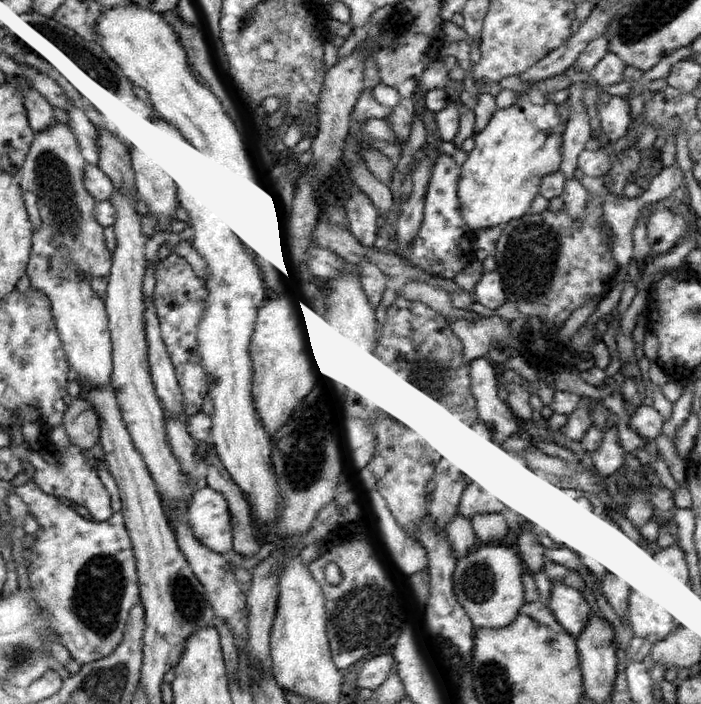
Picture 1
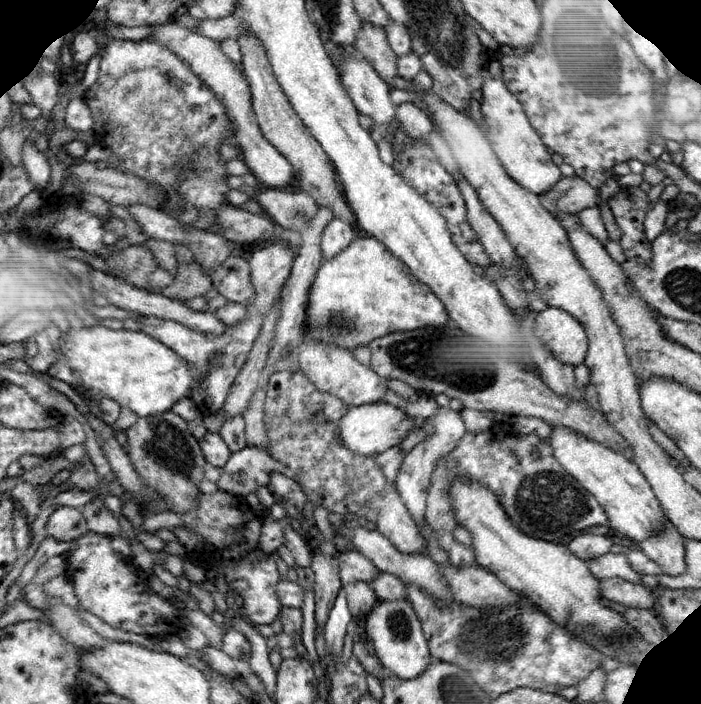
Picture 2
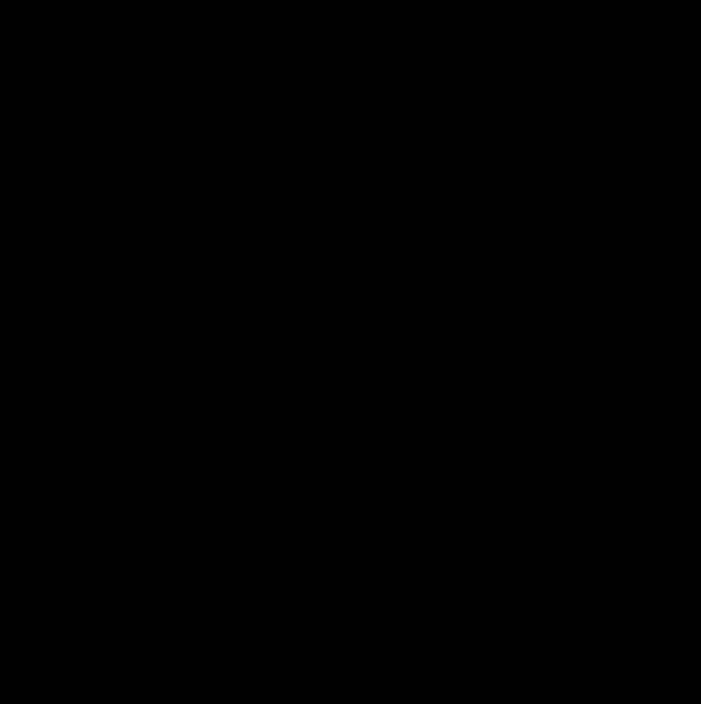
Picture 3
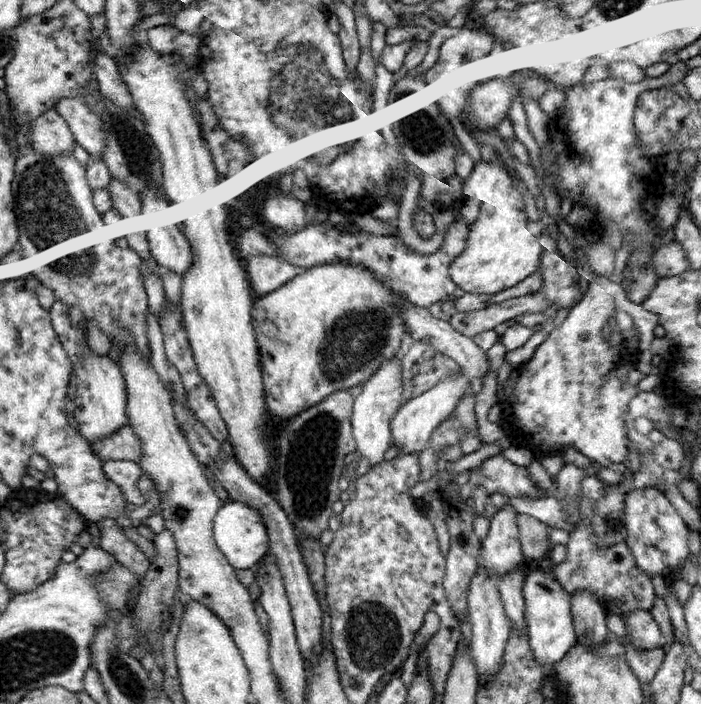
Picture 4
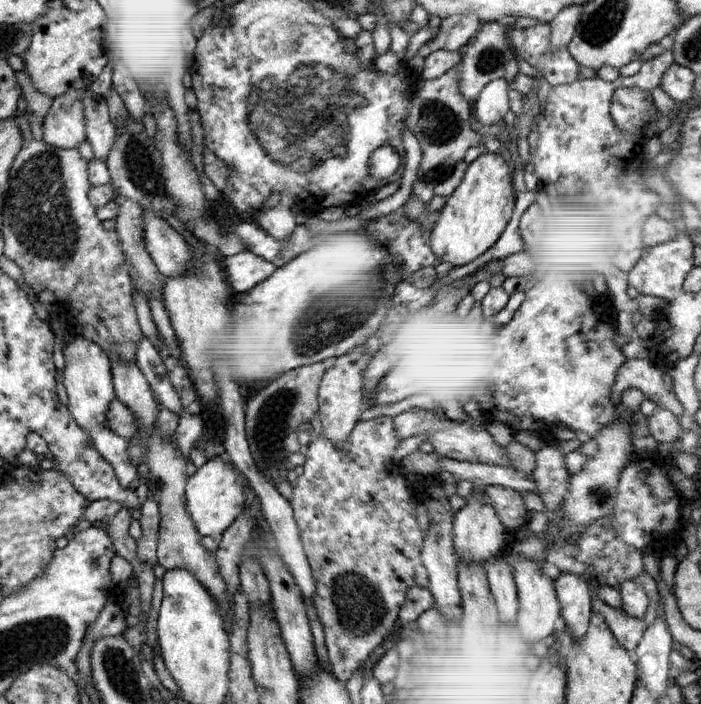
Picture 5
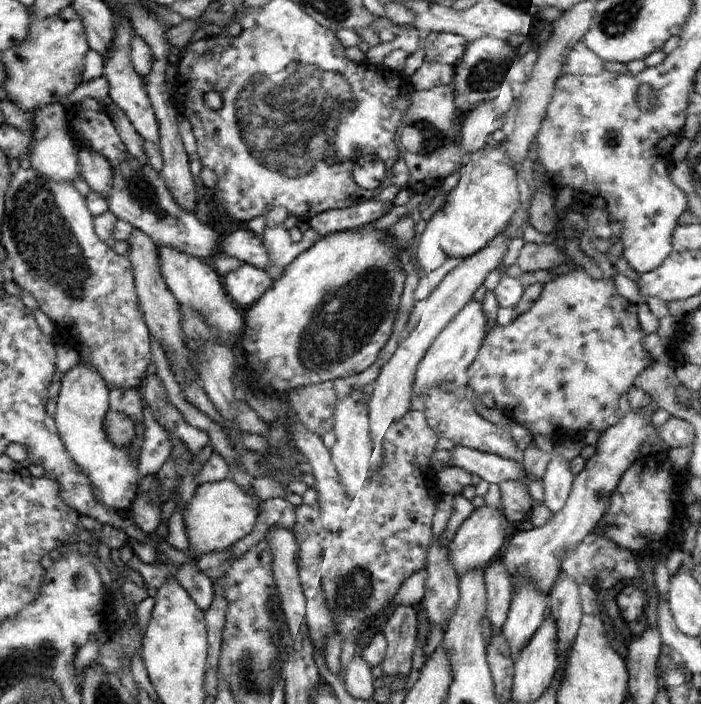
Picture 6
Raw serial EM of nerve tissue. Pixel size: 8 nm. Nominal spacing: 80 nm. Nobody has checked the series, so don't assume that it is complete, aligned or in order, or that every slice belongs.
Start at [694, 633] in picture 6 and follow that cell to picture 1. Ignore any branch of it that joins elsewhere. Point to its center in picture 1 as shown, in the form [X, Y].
[650, 615]

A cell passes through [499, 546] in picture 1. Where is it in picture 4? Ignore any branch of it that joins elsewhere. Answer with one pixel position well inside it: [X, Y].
[549, 626]

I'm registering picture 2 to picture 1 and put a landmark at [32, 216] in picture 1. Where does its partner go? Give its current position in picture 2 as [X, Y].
[460, 11]

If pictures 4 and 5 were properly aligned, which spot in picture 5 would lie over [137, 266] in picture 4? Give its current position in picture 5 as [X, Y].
[119, 250]

